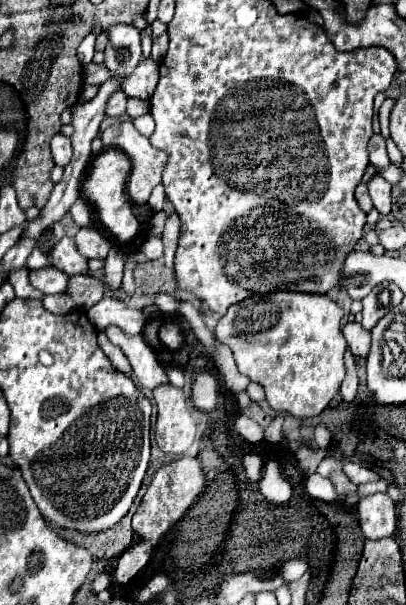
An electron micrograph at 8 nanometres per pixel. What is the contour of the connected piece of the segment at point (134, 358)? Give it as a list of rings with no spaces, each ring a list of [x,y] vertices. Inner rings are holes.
[[[108,325],[106,335],[108,335],[110,343],[118,345],[124,351],[124,355],[128,357],[128,361],[132,365],[134,377],[140,381],[142,387],[156,389],[156,387],[168,383],[162,363],[158,361],[156,352],[146,345],[142,335],[126,337],[122,333],[122,329],[116,325]]]

